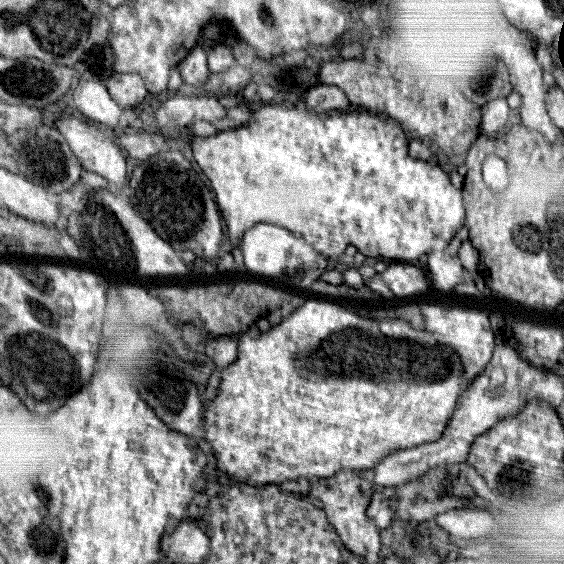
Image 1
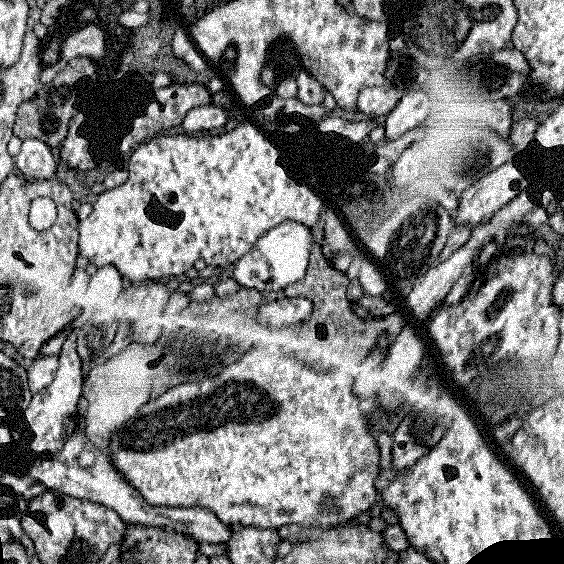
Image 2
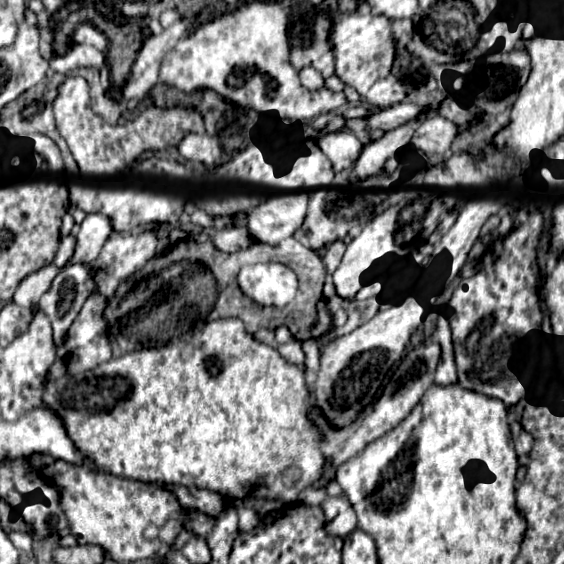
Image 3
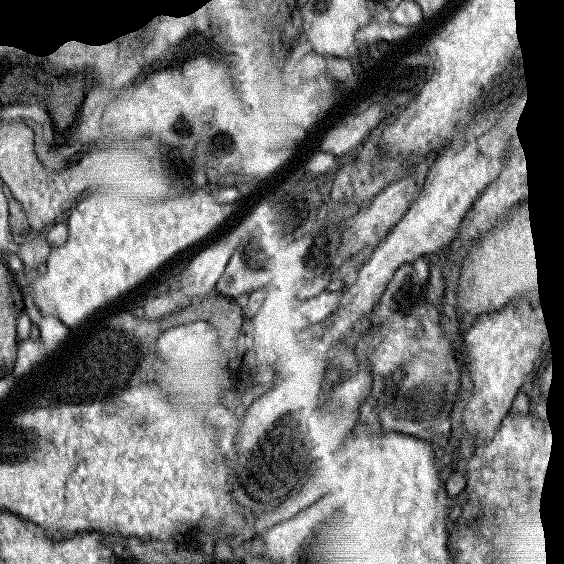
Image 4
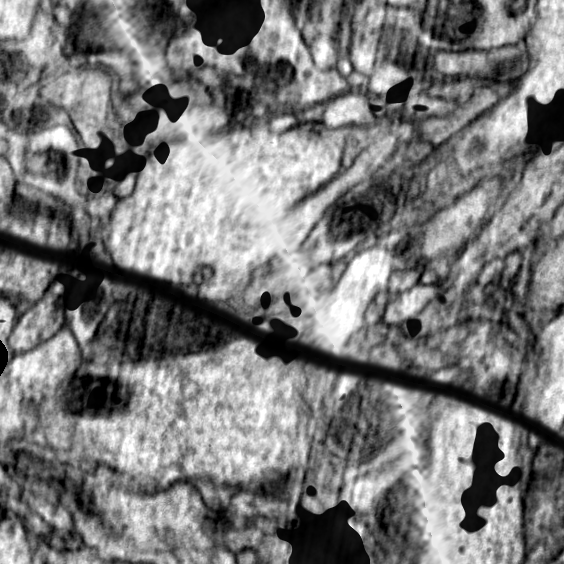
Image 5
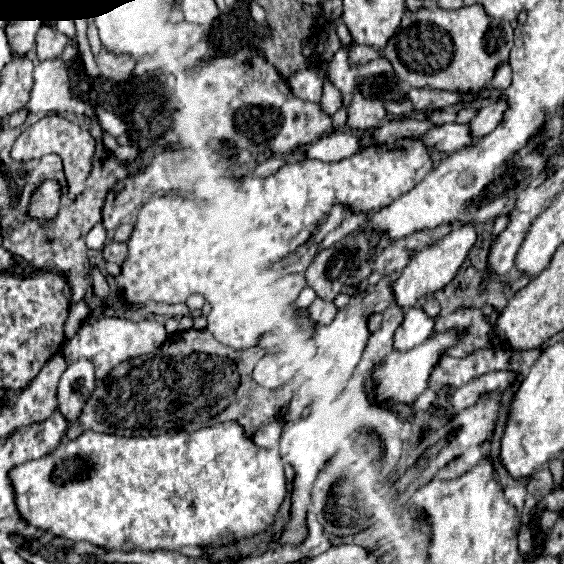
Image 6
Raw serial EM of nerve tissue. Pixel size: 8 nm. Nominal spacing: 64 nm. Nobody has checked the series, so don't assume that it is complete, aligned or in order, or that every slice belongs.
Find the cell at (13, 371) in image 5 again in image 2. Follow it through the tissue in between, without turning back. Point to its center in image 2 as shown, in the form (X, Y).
(51, 420)

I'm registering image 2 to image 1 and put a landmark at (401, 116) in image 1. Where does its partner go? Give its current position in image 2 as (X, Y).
(132, 144)

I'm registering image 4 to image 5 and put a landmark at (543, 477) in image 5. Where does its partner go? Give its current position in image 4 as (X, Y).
(465, 524)

